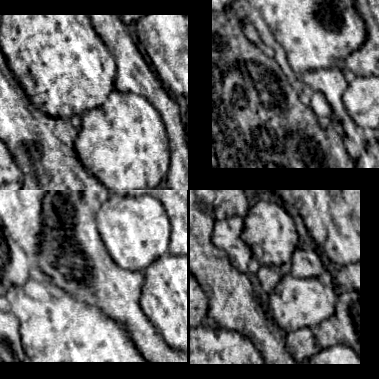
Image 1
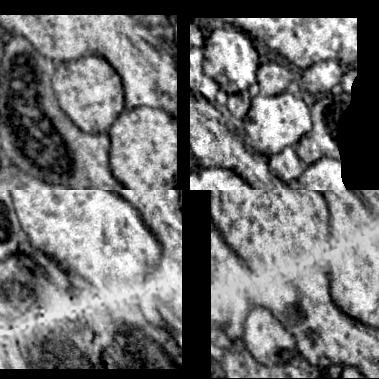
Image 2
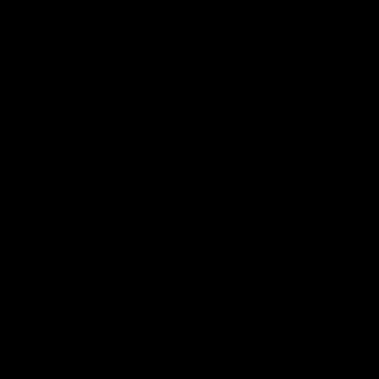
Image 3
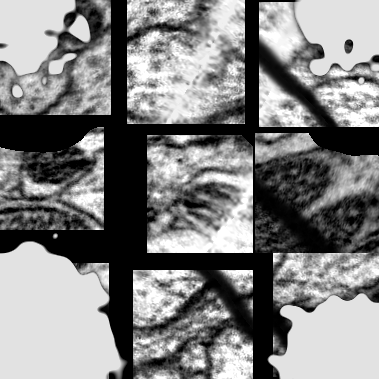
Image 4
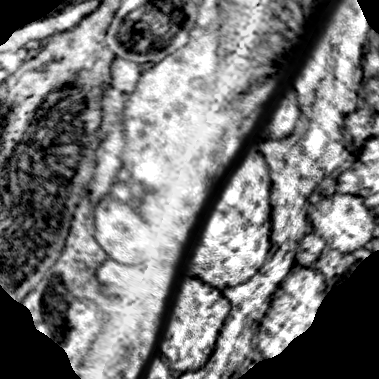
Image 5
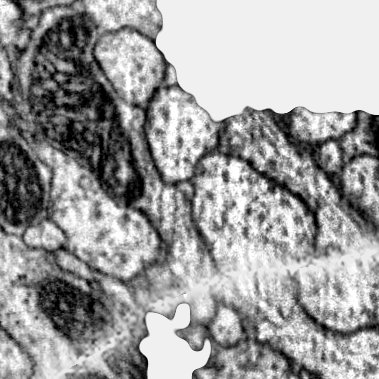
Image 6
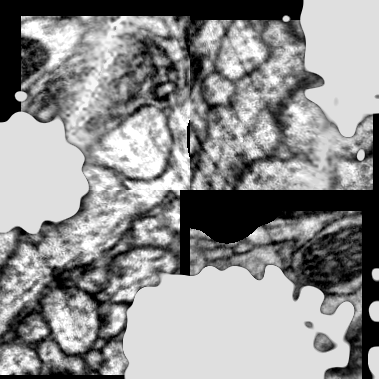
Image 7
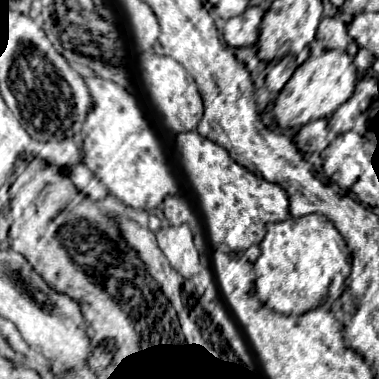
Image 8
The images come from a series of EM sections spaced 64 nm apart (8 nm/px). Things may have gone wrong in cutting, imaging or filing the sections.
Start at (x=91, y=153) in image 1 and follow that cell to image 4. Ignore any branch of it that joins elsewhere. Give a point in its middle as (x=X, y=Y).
(x=159, y=70)

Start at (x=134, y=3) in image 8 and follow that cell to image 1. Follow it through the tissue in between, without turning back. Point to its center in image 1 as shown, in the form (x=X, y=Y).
(x=136, y=229)

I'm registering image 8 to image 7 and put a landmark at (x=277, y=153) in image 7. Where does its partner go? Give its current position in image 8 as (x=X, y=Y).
(x=253, y=259)

